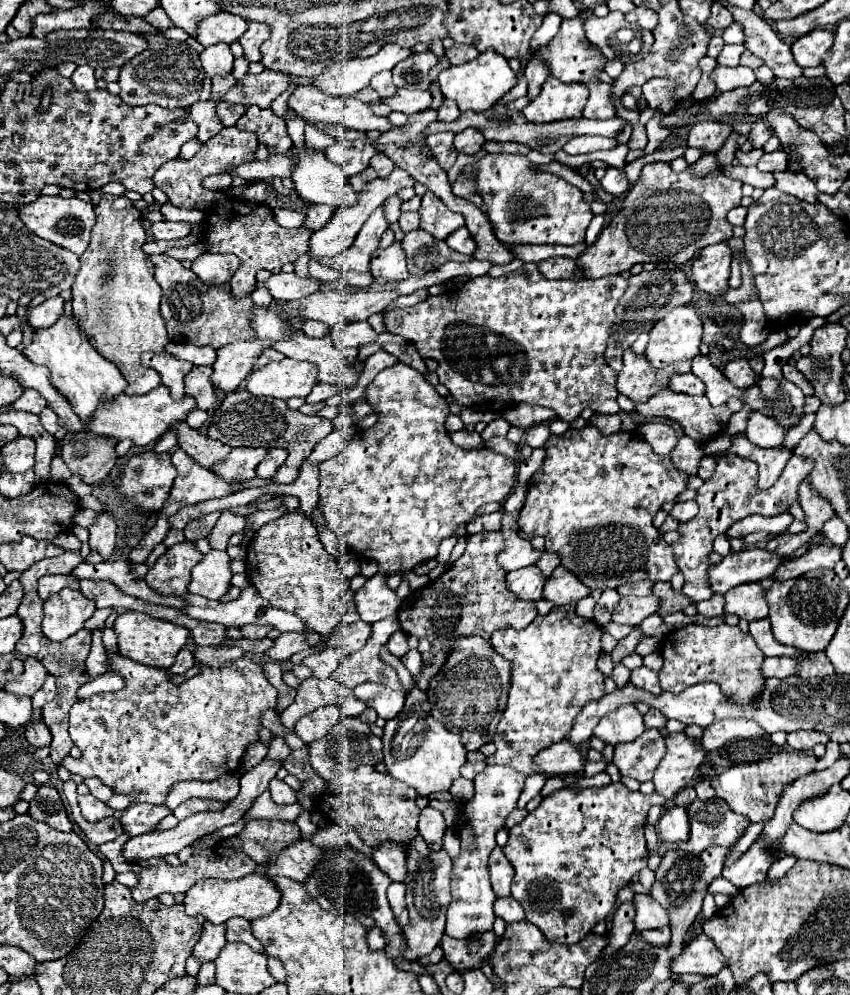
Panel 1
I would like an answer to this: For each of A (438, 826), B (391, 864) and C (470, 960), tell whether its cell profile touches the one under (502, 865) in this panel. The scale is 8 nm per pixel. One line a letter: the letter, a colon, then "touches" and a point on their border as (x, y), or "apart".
A: apart
B: apart
C: apart

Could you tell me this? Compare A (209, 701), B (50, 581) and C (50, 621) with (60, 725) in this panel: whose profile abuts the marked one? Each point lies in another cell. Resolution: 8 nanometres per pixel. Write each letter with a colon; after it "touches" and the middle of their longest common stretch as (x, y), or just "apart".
A: touches (68, 722)
B: touches (43, 576)
C: touches (49, 638)

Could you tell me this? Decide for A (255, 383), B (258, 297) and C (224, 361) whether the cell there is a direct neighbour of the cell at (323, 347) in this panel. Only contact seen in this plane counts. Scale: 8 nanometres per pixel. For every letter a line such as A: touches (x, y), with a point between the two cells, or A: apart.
A: touches (308, 362)
B: touches (260, 306)
C: touches (264, 339)

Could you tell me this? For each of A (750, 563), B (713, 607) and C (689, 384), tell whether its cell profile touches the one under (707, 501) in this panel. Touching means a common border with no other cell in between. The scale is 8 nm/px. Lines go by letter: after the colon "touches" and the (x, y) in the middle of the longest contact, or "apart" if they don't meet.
A: touches (709, 580)
B: touches (705, 600)
C: apart

